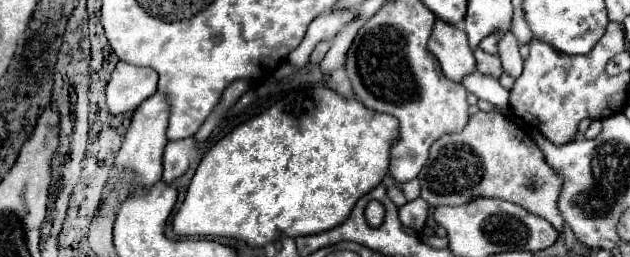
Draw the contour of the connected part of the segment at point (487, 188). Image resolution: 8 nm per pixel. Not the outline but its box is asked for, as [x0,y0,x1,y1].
[418,110,564,234]

